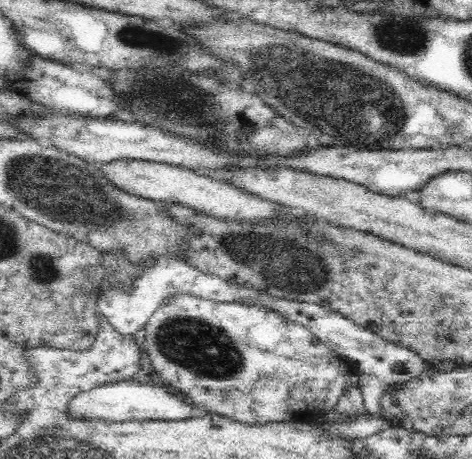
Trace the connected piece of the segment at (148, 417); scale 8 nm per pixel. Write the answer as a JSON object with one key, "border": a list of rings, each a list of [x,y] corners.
{"border":[[[132,380],[114,382],[112,384],[102,384],[92,390],[74,394],[70,404],[66,407],[66,414],[74,421],[104,421],[104,423],[126,423],[126,422],[185,422],[198,416],[203,411],[198,411],[196,407],[188,406],[180,398],[173,396],[170,387],[158,383],[149,386],[134,383]]]}

